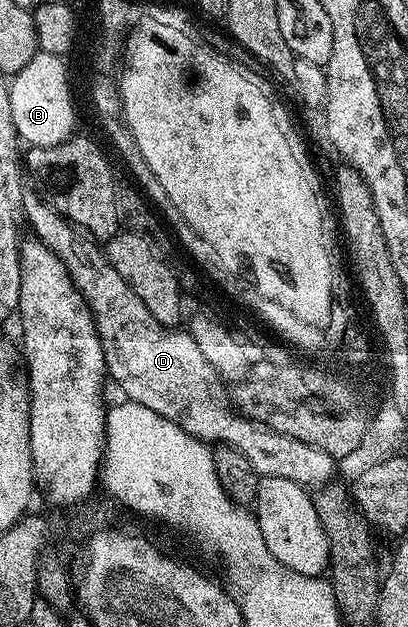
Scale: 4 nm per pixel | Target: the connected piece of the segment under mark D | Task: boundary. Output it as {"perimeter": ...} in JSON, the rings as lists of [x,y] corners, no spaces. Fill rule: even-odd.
{"perimeter":[[[30,188],[23,189],[21,213],[25,219],[27,216],[30,220],[38,241],[43,242],[62,261],[72,284],[81,292],[82,299],[88,304],[102,341],[107,375],[126,393],[123,395],[129,401],[144,404],[144,408],[152,408],[152,412],[164,416],[164,420],[172,420],[172,424],[184,428],[184,432],[188,432],[201,442],[236,448],[236,452],[243,454],[262,478],[283,478],[292,480],[297,486],[307,488],[321,488],[335,481],[336,459],[328,452],[304,444],[292,436],[284,436],[267,426],[259,426],[251,418],[239,414],[234,409],[227,391],[225,394],[218,387],[220,379],[217,372],[212,368],[212,364],[208,364],[208,360],[204,360],[200,347],[196,345],[196,340],[192,340],[190,333],[182,328],[160,324],[160,320],[156,320],[156,316],[148,312],[144,300],[140,300],[140,296],[136,296],[134,289],[126,283],[124,276],[116,272],[116,268],[106,258],[103,247],[79,230],[73,222],[63,217],[53,205],[51,206],[36,191]]]}

